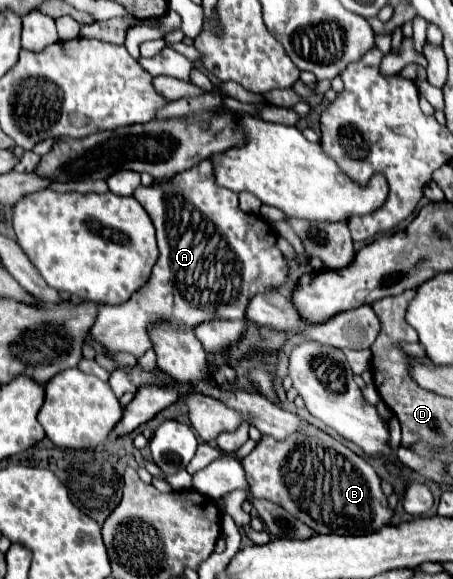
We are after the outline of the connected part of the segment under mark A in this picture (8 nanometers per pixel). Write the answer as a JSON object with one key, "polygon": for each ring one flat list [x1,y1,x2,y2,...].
{"polygon":[[196,164,190,170,176,174,168,182,140,186,134,192,134,198,144,206,156,228,160,258,154,264,152,276,146,282,146,286,140,292,132,294,128,302,120,306,104,304,98,308,98,316,90,334,106,350,112,350,114,354,128,352,140,358,148,348,152,348,152,342,148,338,148,326,156,322,170,322,194,328,208,320,244,318,246,304,256,292,264,292,268,288,278,288,280,284,284,284,288,264,282,252,276,248,276,232,272,230,272,234,268,234,270,226,262,216,244,214,238,208,238,194,232,194,232,190,216,186,212,164]]}

